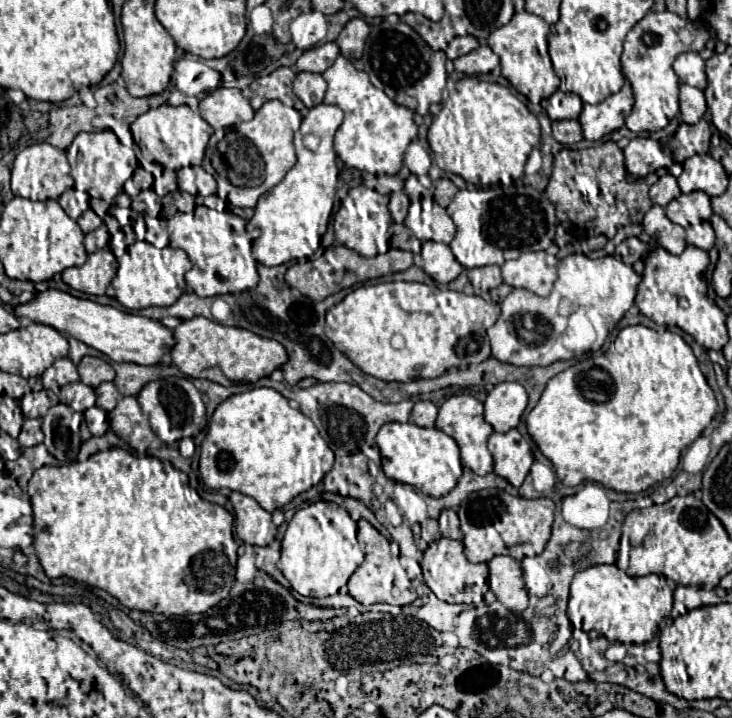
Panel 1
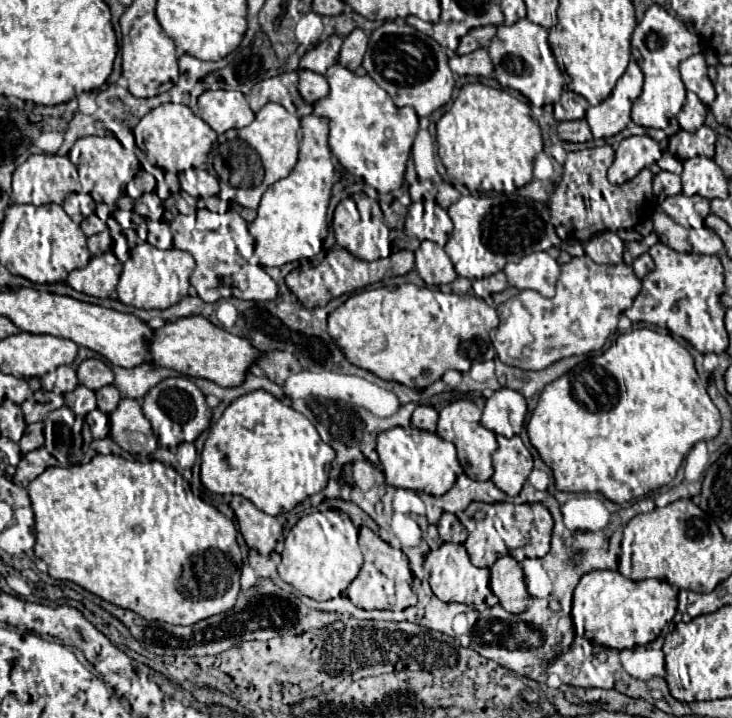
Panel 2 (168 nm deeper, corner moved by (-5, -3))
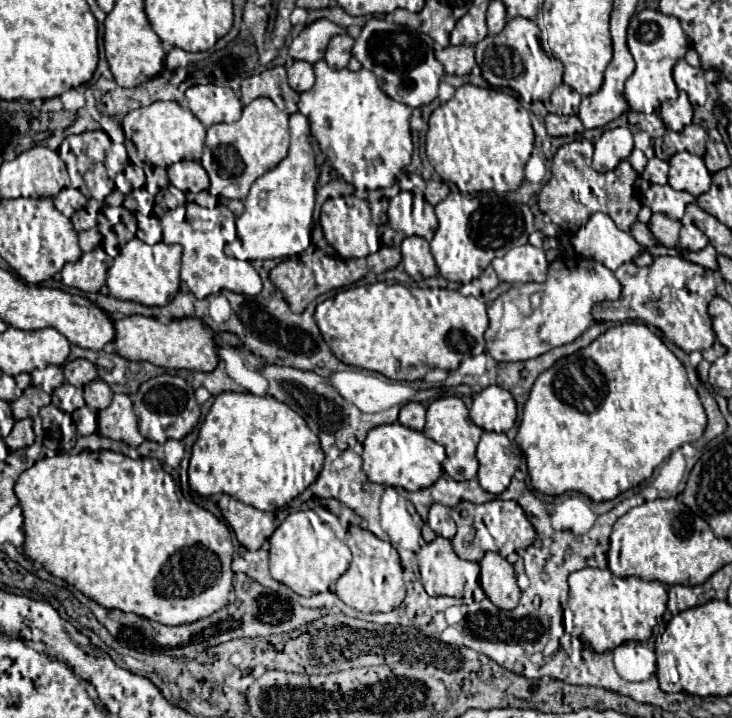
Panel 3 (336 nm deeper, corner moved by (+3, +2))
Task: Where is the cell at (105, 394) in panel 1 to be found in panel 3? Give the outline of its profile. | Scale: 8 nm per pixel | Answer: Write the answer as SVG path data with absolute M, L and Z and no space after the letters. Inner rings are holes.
M93 380L91 384L87 384L83 388L83 392L85 392L85 402L91 412L99 412L99 410L107 408L113 398L111 388L103 380Z

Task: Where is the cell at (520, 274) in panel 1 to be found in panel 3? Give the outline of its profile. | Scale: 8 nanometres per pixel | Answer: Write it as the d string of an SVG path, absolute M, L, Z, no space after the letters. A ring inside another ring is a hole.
M531 244L511 248L505 256L491 262L501 282L545 282L547 258L541 248Z

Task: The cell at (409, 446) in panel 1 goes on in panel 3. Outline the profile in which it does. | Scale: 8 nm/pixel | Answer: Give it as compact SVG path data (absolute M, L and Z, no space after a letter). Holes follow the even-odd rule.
M399 422L373 428L363 442L363 468L369 480L375 484L403 488L409 492L435 484L443 474L445 458L445 448L441 448L441 444L429 440L423 432L411 430Z

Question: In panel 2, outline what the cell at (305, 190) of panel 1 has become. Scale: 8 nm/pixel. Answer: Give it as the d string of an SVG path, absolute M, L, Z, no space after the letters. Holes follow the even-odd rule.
M317 115L301 117L299 161L287 177L279 179L263 193L257 207L257 219L249 225L249 233L255 239L255 251L249 259L250 264L280 267L303 257L313 257L321 251L323 239L327 237L325 213L335 183L327 137L329 125L325 119Z

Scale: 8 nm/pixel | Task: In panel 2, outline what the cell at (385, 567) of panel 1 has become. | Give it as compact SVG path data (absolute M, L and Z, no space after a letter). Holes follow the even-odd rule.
M369 527L359 529L359 547L363 553L363 567L359 575L347 587L347 597L355 607L361 609L391 609L401 611L417 603L417 595L411 591L413 573L409 569L407 555L401 549L393 549L389 543L381 541Z

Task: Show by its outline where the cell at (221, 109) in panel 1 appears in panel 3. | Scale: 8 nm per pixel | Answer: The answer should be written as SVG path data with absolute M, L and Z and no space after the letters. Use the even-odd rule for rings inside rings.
M205 84L191 86L185 92L187 108L205 124L213 126L219 122L237 122L241 118L243 104L231 88Z

